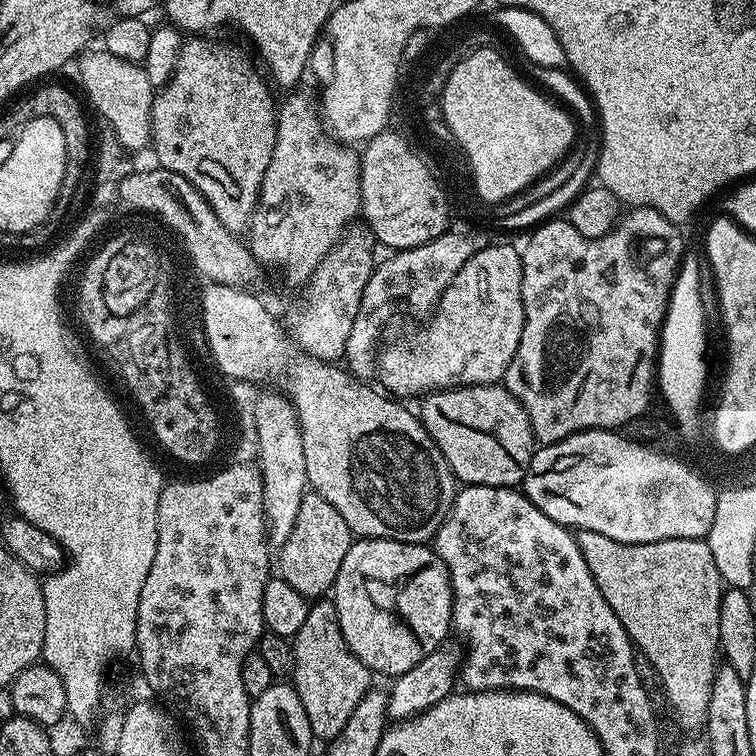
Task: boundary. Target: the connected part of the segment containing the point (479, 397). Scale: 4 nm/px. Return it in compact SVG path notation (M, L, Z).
M499 383L471 384L468 388L446 388L430 392L421 400L424 401L418 407L420 421L424 423L430 438L434 438L438 450L442 450L461 485L481 484L495 488L516 488L523 485L524 475L532 461L534 437L526 410L520 405L518 398L508 393L507 388Z

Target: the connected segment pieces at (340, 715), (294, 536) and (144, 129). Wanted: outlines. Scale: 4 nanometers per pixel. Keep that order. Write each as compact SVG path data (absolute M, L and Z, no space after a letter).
M328 598L317 599L309 607L302 630L292 640L292 649L296 661L290 683L298 698L302 698L312 735L321 742L333 740L342 726L346 726L350 714L354 714L354 706L373 688L374 673L350 650L346 638L342 638L335 603Z
M311 490L304 493L302 506L298 506L298 519L290 538L278 550L278 576L286 581L298 594L309 598L320 598L333 591L338 570L342 570L342 558L354 542L350 526L326 498Z
M88 50L79 57L80 84L88 95L87 103L96 107L103 123L114 130L118 142L129 154L137 154L149 147L152 138L152 97L154 89L150 78L146 78L143 66L126 62L114 54Z

